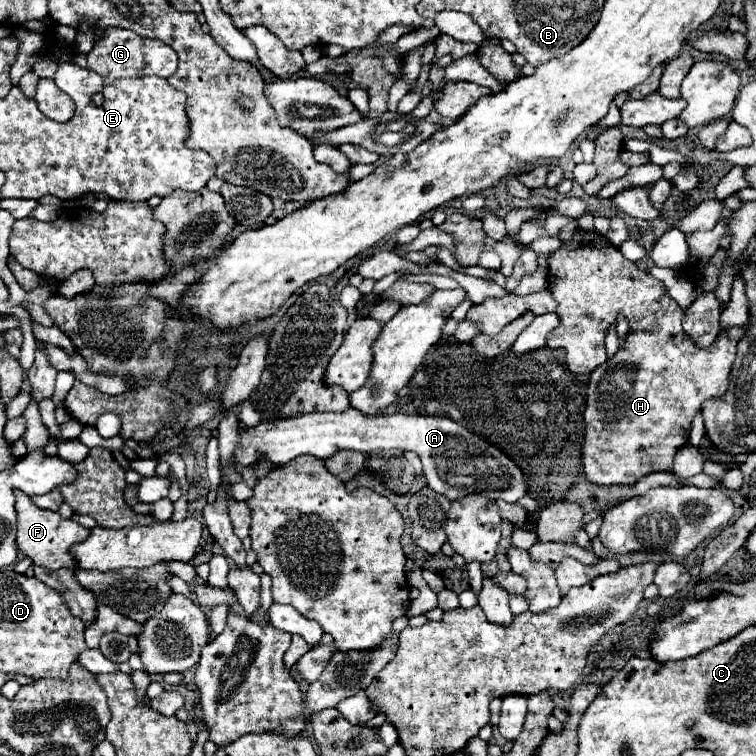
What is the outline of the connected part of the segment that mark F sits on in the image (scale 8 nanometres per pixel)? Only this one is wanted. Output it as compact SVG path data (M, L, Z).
M15 492L17 498L17 548L33 560L35 566L43 566L47 570L59 570L59 568L75 568L75 556L71 554L71 546L77 542L83 542L89 536L89 528L73 522L71 518L63 518L59 512L51 510L39 510L31 498L23 492Z

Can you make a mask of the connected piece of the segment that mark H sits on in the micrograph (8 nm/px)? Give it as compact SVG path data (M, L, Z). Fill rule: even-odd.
M663 296L655 326L651 330L629 332L619 352L609 358L603 366L591 372L587 386L587 408L585 408L585 440L583 440L583 474L587 482L599 486L627 484L633 486L643 476L653 472L669 472L673 468L673 456L687 444L691 418L701 410L703 402L715 396L723 396L729 386L729 372L735 360L735 346L743 338L747 326L735 326L723 330L713 346L697 348L693 340L681 328L683 310L677 302Z

